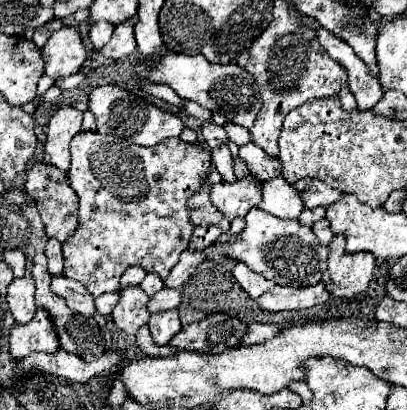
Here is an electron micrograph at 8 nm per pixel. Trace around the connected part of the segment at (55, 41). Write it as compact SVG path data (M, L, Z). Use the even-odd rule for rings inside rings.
M62 27L60 31L54 31L50 35L42 49L42 55L46 57L44 73L52 79L58 79L78 73L88 53L82 43L80 31L74 27Z

